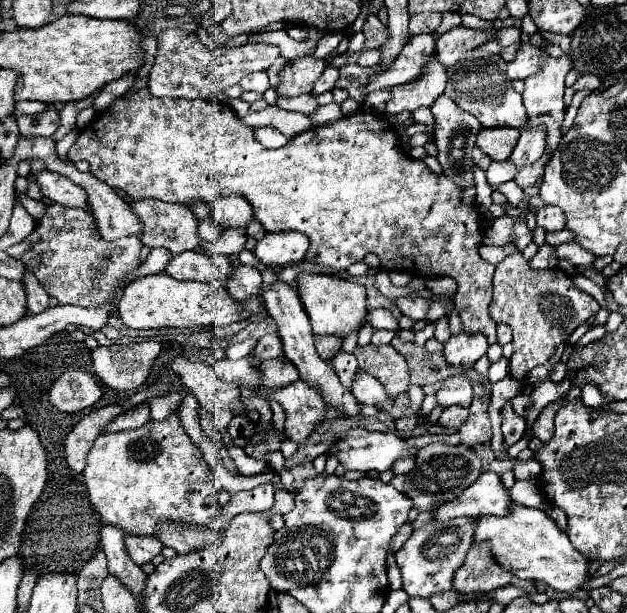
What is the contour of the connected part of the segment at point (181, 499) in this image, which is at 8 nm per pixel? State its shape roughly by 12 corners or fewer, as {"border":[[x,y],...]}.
{"border":[[178,414],[96,438],[104,524],[154,536],[220,510]]}

